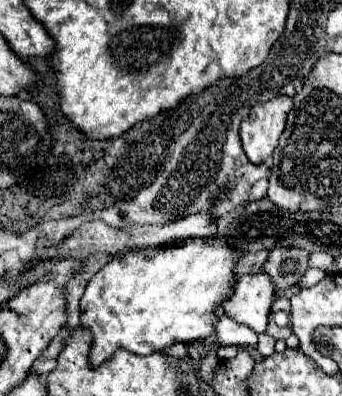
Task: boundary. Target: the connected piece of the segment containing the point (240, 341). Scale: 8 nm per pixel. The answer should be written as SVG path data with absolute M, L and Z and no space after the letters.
M226 314L216 318L216 334L222 346L240 346L240 348L256 348L258 336L248 326L234 322Z

